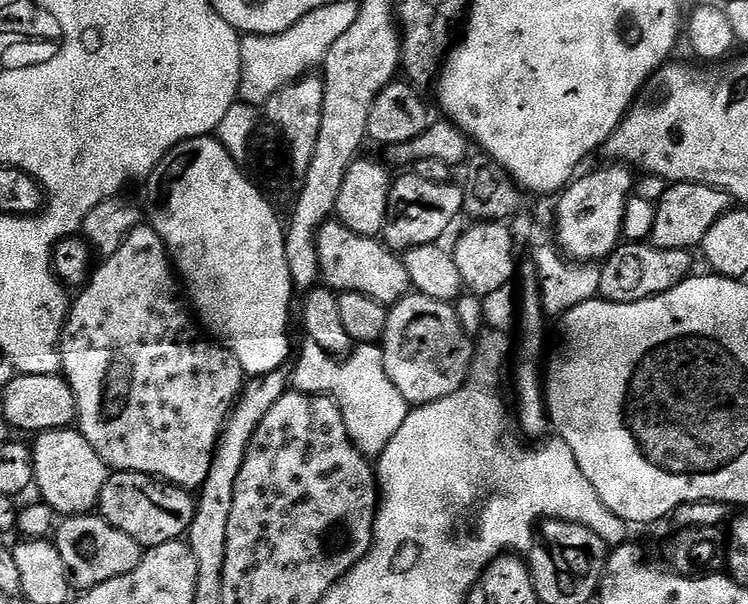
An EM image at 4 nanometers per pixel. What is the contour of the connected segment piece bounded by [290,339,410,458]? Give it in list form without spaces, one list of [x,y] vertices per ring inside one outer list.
[[[305,339],[303,343],[296,365],[294,360],[290,368],[291,387],[307,396],[330,397],[340,407],[356,449],[369,458],[379,458],[386,446],[390,446],[390,438],[394,438],[402,422],[406,422],[410,411],[406,398],[398,394],[398,386],[394,386],[390,374],[386,374],[383,347],[380,344],[357,344],[341,358],[322,350],[322,346],[313,340]]]

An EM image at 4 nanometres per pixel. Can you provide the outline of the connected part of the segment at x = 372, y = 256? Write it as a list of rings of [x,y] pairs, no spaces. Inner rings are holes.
[[[333,218],[322,227],[316,239],[323,283],[337,293],[366,294],[379,304],[391,306],[409,295],[412,283],[403,259],[387,244],[371,236],[359,236]]]

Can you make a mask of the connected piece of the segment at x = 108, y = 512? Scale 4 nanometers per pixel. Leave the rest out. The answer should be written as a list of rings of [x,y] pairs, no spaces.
[[[113,471],[106,486],[102,486],[98,505],[98,515],[107,524],[122,530],[122,534],[130,534],[144,550],[187,537],[195,513],[196,496],[189,489],[141,472]]]

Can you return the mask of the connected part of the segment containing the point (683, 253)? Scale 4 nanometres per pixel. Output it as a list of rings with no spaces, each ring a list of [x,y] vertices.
[[[648,242],[621,243],[616,251],[603,261],[600,271],[600,296],[615,304],[633,304],[649,300],[651,296],[660,296],[672,288],[677,288],[682,281],[693,275],[692,256],[693,253],[688,250],[662,250],[652,247]]]

